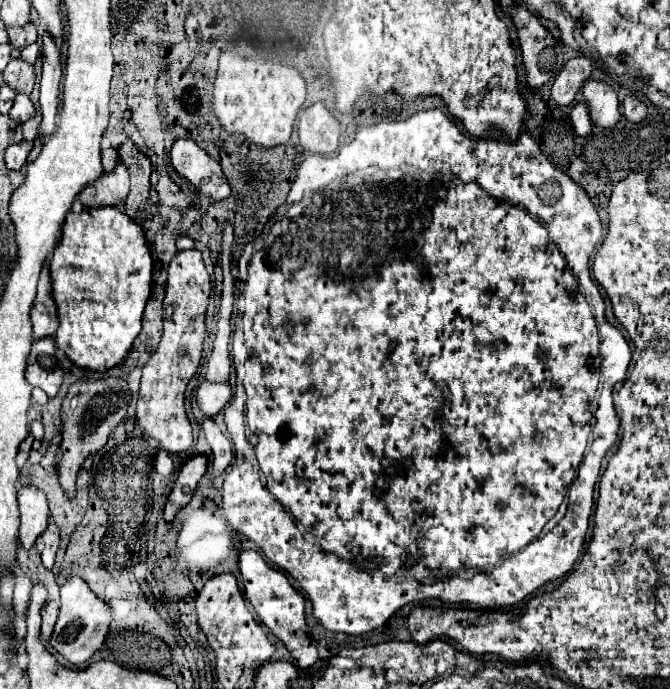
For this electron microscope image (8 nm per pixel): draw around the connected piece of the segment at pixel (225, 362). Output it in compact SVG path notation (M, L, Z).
M226 224L224 228L224 250L222 250L222 268L224 268L224 288L222 288L222 302L220 302L220 318L218 318L218 332L214 340L214 350L206 366L206 378L210 382L228 382L230 376L230 318L232 318L232 290L234 282L230 276L230 246L234 234L232 226Z

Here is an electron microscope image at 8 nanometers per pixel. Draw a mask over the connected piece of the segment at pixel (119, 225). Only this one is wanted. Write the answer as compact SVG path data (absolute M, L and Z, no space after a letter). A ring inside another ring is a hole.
M116 206L86 208L78 214L70 212L62 228L62 240L50 262L50 280L50 294L58 308L60 322L54 334L58 348L64 350L66 358L82 370L106 372L118 366L130 352L134 338L140 334L140 320L150 298L152 258L142 228Z

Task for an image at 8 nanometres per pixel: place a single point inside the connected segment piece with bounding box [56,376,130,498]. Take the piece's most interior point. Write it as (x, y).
(92, 408)

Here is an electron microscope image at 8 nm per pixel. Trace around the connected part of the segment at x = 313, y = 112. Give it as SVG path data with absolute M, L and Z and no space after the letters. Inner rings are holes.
M316 102L304 108L298 122L298 136L304 150L328 156L338 148L340 126L324 102Z

